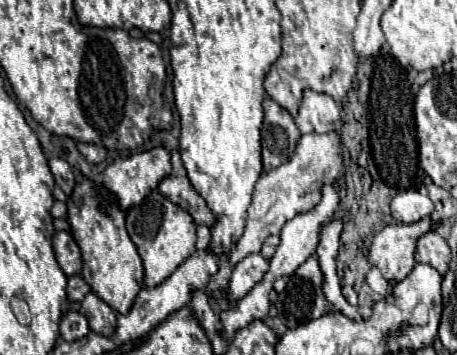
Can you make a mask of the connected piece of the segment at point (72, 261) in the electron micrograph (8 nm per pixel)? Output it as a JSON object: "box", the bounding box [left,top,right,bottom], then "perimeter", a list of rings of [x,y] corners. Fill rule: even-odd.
{"box":[53,232,83,276],"perimeter":[[[55,232],[53,250],[55,250],[55,258],[57,258],[59,266],[63,268],[63,272],[67,276],[81,274],[81,266],[83,266],[81,252],[69,232]]]}

